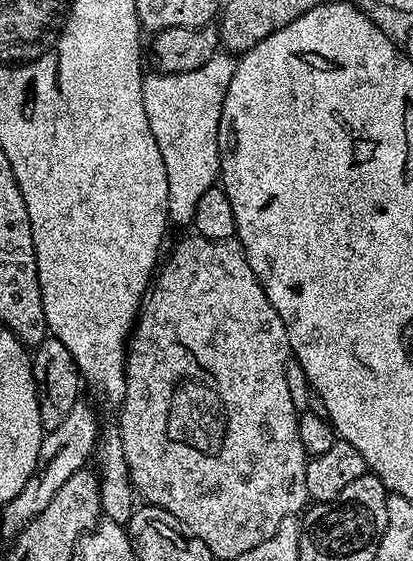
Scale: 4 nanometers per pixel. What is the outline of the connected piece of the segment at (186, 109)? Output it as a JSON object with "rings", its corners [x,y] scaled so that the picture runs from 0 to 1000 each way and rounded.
{"rings":[[[533,93],[489,114],[489,121],[429,132],[368,128],[351,137],[354,214],[363,214],[363,235],[373,235],[383,271],[392,271],[392,292],[402,292],[407,392],[419,405],[453,405],[470,385],[470,371],[479,371],[479,355],[525,330],[533,316],[528,221],[569,127],[571,111],[550,94]]]}

